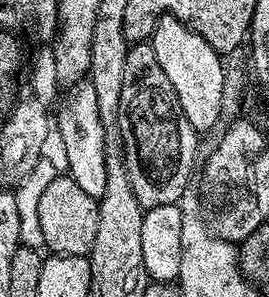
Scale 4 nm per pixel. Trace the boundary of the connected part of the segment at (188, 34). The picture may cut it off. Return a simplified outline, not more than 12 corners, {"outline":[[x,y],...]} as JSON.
{"outline":[[179,18],[152,45],[199,132],[222,118],[223,55]]}

